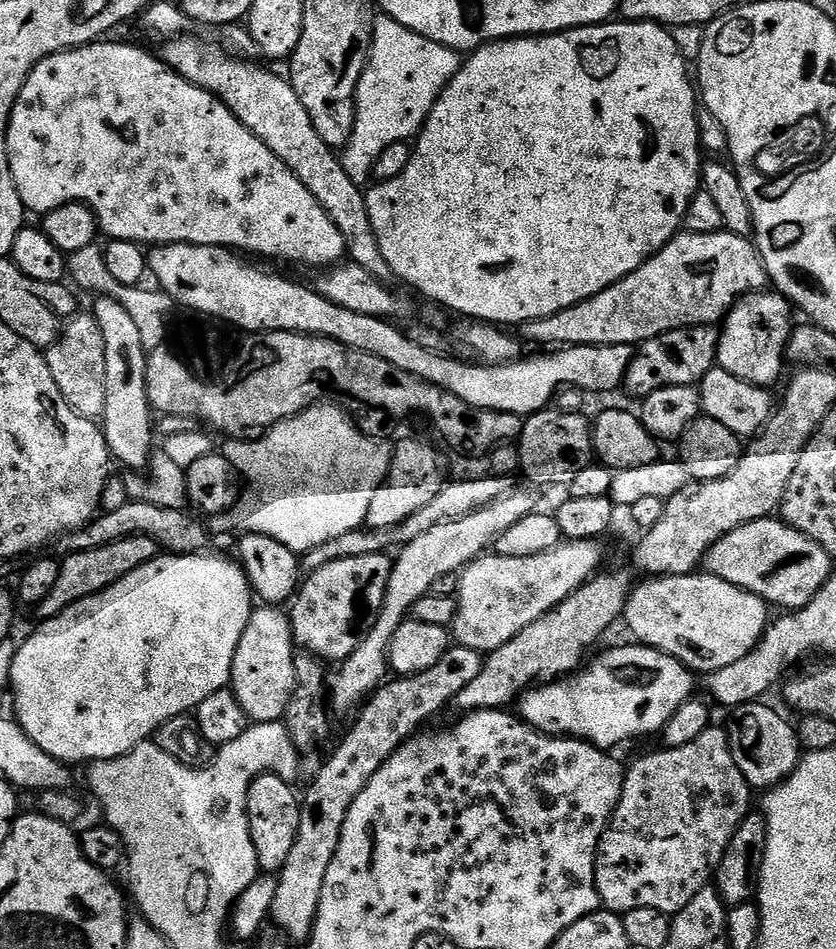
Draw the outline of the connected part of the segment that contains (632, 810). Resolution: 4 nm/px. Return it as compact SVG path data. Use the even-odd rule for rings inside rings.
M709 726L686 746L652 752L625 771L622 798L596 851L596 889L607 911L623 914L650 906L650 910L675 914L698 890L713 883L722 854L726 854L726 846L730 846L742 818L748 816L748 803L754 796L742 770L738 770L738 762L734 762L734 754L730 754L727 731L716 727Z

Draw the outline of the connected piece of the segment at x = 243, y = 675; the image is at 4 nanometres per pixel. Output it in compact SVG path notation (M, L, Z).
M276 606L255 609L242 630L242 642L232 663L232 693L238 698L249 721L257 724L280 722L294 694L294 662L298 652L292 643L292 622L287 611Z

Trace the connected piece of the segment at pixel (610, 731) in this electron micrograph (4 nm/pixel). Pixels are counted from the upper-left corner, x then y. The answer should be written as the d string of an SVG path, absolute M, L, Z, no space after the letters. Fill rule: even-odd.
M639 642L631 643L625 648L612 648L609 652L602 653L592 665L589 663L581 667L575 674L529 688L520 695L518 701L520 719L531 728L547 732L550 736L587 740L588 743L605 750L616 750L612 748L626 743L627 740L636 740L639 736L663 733L671 716L687 700L693 699L695 692L692 691L696 688L697 677L681 660L675 660L672 656Z

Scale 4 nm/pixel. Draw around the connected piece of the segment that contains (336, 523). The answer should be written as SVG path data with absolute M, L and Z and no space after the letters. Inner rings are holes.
M321 402L281 424L275 424L258 440L228 440L226 446L228 461L242 481L242 491L236 497L235 506L223 513L225 526L237 528L240 534L266 534L298 554L314 550L322 546L322 542L330 542L330 538L365 527L370 498L374 498L374 490L388 473L394 451L391 443L363 436L344 409L331 402Z

